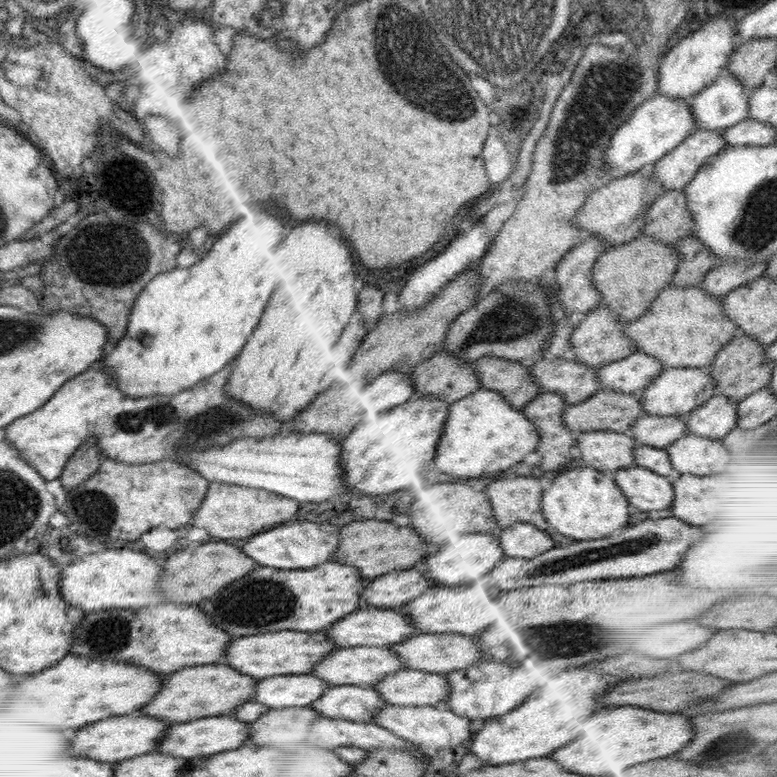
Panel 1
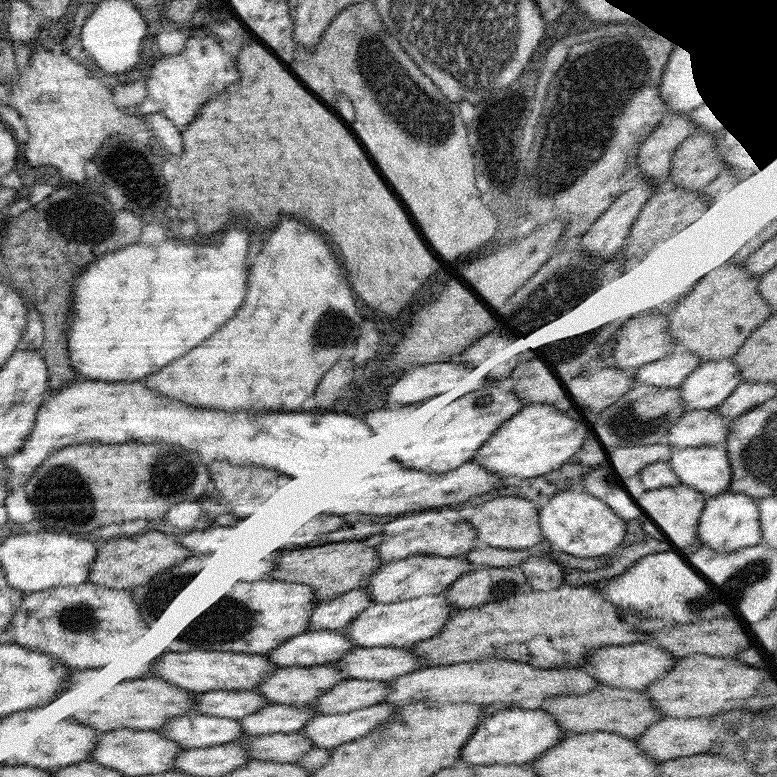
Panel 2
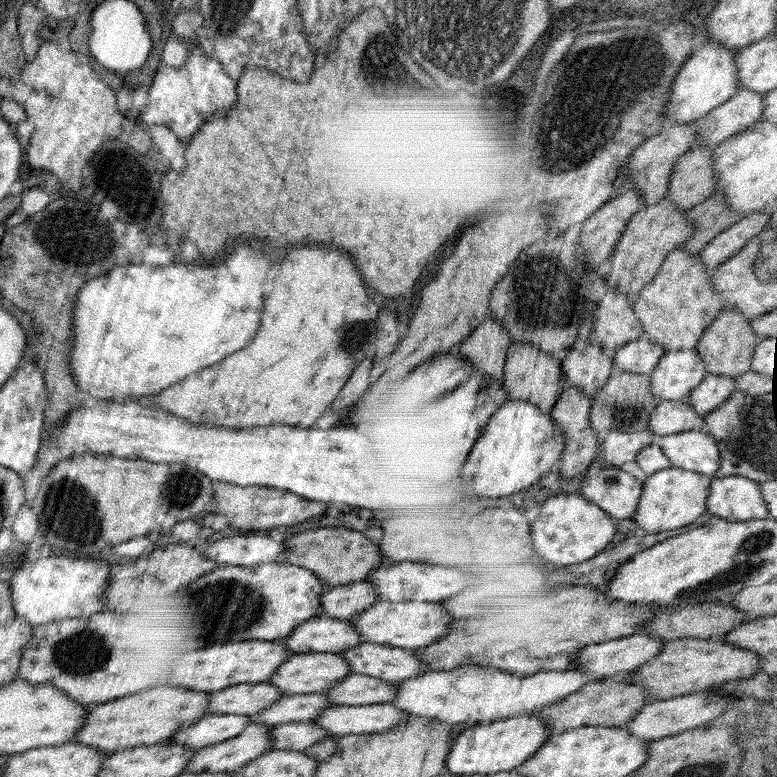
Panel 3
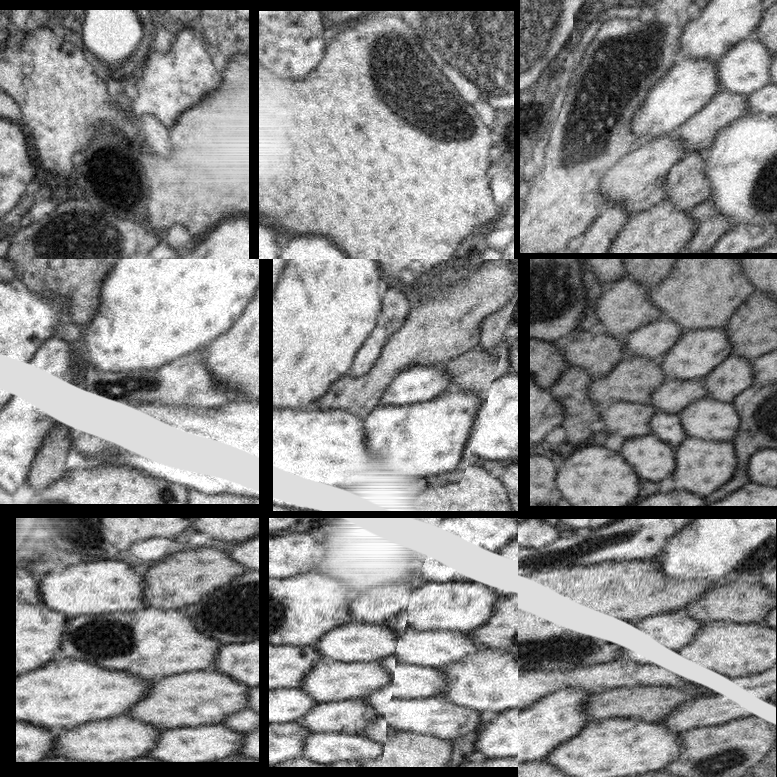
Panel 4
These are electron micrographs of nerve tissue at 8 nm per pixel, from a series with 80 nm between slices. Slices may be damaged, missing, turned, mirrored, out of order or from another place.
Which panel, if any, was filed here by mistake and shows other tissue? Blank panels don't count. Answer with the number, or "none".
none

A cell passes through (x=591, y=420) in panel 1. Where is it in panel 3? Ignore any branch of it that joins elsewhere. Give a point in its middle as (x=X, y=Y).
(x=626, y=402)

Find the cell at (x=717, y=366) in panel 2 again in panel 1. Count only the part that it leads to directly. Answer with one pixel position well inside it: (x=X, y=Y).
(x=679, y=391)

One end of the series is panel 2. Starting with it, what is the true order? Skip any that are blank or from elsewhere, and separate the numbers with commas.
2, 3, 4, 1

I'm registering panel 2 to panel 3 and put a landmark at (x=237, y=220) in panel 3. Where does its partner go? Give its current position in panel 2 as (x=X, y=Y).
(x=232, y=187)

